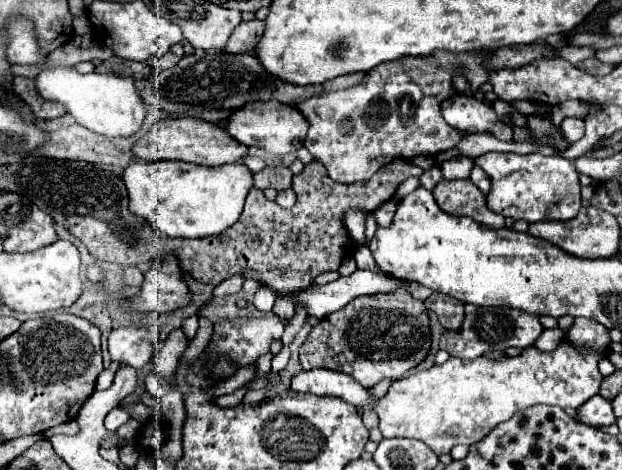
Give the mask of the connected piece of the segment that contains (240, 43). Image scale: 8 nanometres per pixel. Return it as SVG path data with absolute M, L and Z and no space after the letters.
M260 20L240 22L240 26L234 28L234 34L230 36L230 40L224 46L224 50L230 52L230 54L252 52L254 46L256 46L256 42L260 40L262 32L264 32L264 22L260 22Z

